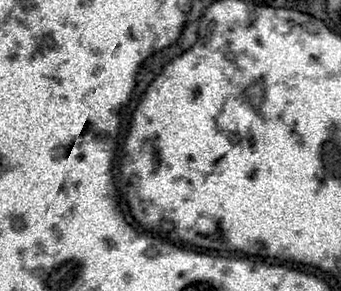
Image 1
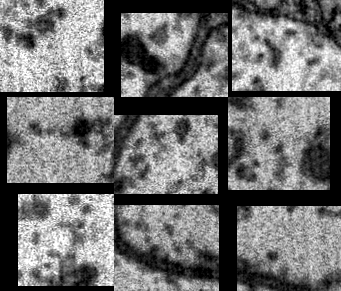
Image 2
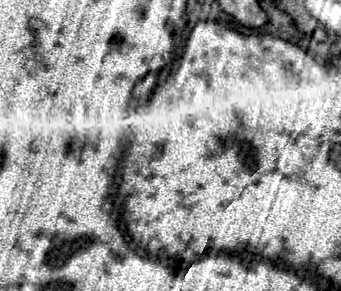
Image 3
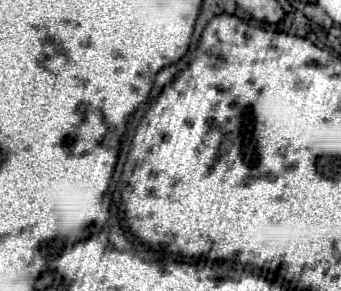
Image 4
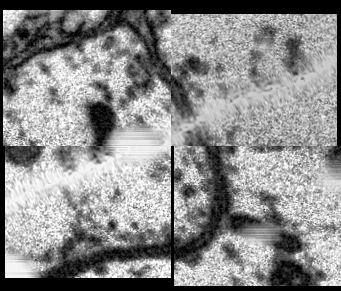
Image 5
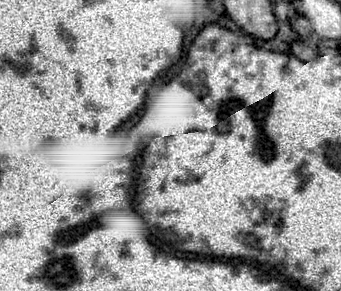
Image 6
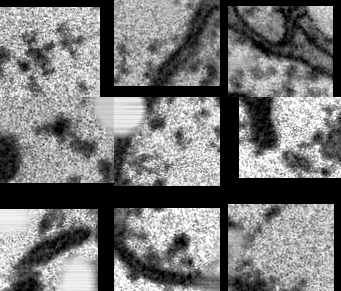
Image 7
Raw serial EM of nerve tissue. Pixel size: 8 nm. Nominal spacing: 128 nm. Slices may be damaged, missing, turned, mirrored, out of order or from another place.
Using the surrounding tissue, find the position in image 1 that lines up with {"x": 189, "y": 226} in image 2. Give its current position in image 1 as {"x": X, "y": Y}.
{"x": 202, "y": 204}

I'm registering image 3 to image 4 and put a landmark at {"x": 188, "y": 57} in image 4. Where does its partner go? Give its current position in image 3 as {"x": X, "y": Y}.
{"x": 174, "y": 65}

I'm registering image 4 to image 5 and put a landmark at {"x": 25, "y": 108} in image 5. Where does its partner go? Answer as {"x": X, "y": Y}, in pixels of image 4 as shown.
{"x": 323, "y": 101}

